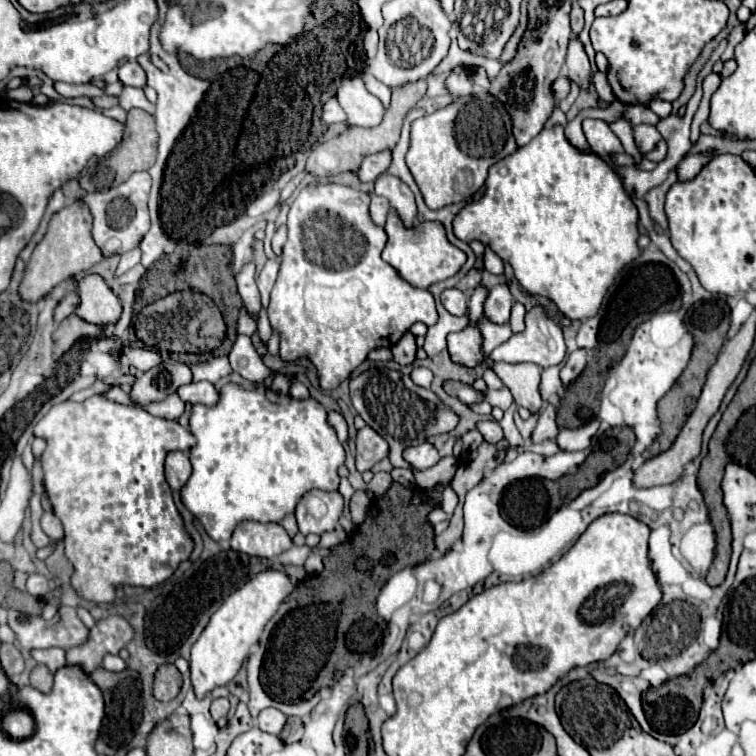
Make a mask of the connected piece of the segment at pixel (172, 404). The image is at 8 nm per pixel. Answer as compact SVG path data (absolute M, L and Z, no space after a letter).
M173 393L173 395L167 395L167 397L161 399L161 401L153 401L153 403L147 403L147 405L141 405L141 409L145 409L147 413L151 413L151 415L155 415L155 417L179 419L179 415L183 413L185 405L183 405L183 401L179 399L179 395Z

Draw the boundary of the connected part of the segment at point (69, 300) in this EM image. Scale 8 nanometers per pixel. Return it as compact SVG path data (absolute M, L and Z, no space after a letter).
M71 291L71 293L65 295L63 301L57 305L57 309L55 309L55 321L59 323L59 321L63 321L65 317L69 317L71 313L75 313L77 305L79 305L79 295L77 295L75 291Z

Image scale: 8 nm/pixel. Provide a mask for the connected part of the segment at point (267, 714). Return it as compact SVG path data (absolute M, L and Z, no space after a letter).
M263 709L259 713L259 717L257 717L257 727L261 731L265 731L265 733L279 735L283 725L285 725L285 721L287 721L287 717L281 711L277 711L277 709Z

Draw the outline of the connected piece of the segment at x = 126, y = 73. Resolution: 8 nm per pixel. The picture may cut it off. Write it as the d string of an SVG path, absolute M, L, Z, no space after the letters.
M127 61L119 67L119 81L127 87L145 87L145 71L137 61Z

